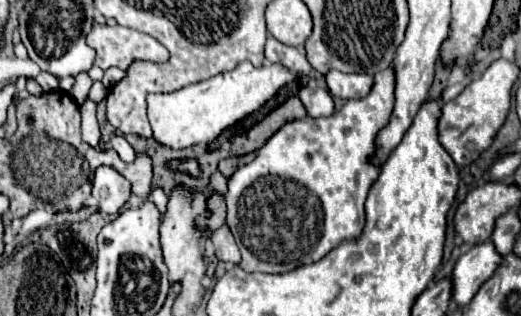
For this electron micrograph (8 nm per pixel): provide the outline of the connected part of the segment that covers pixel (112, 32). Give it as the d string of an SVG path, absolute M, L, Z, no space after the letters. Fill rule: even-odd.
M94 21L86 43L96 51L96 65L104 71L108 67L128 69L134 61L164 63L168 59L168 49L156 39L122 25L108 27Z

